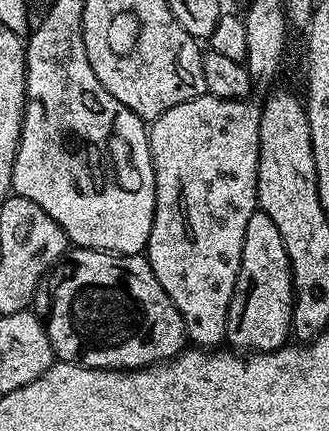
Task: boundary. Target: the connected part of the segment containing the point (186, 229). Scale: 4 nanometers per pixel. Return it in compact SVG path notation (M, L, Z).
M205 93L184 104L176 104L176 108L168 108L168 112L153 119L148 126L151 162L155 168L155 210L150 239L147 241L144 254L150 259L150 267L156 280L160 280L160 288L164 288L164 292L168 292L172 304L176 304L186 329L187 339L198 348L218 348L226 342L228 308L240 272L240 260L244 252L244 232L248 229L248 220L252 220L252 216L258 210L258 153L260 152L260 116L262 111L252 103L253 101L244 98L228 100Z

